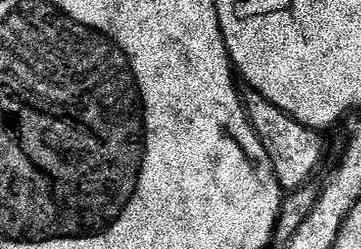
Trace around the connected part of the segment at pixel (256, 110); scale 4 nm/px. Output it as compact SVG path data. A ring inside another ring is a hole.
M247 88L242 91L241 97L253 132L257 132L257 140L261 140L261 148L269 152L269 160L273 164L279 185L287 192L304 189L323 162L324 135L281 112L281 108L265 100L261 92Z

